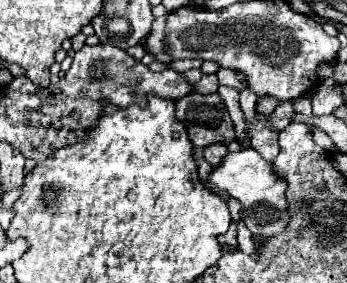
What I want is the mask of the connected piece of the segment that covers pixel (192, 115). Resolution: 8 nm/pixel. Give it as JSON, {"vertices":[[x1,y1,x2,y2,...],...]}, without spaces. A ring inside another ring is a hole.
{"vertices":[[191,93,179,99,175,105,177,119,185,123,189,139,195,147,203,149,213,143,229,145,235,139,235,129,229,119,229,111,217,93]]}

